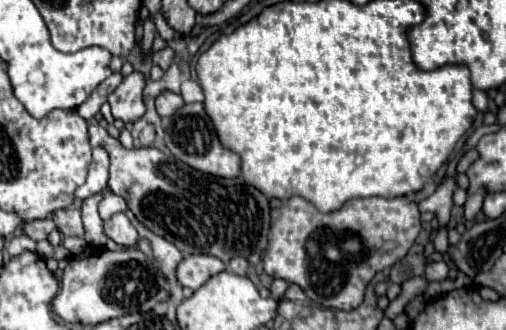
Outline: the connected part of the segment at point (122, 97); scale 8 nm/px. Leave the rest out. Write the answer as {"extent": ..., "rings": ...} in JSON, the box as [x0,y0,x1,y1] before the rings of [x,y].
{"extent":[108,71,146,123],"rings":[[[134,71],[128,77],[124,77],[124,81],[108,95],[108,103],[112,107],[114,119],[122,119],[124,123],[128,121],[134,123],[144,115],[146,111],[142,101],[144,83],[146,77],[140,71]]]}

